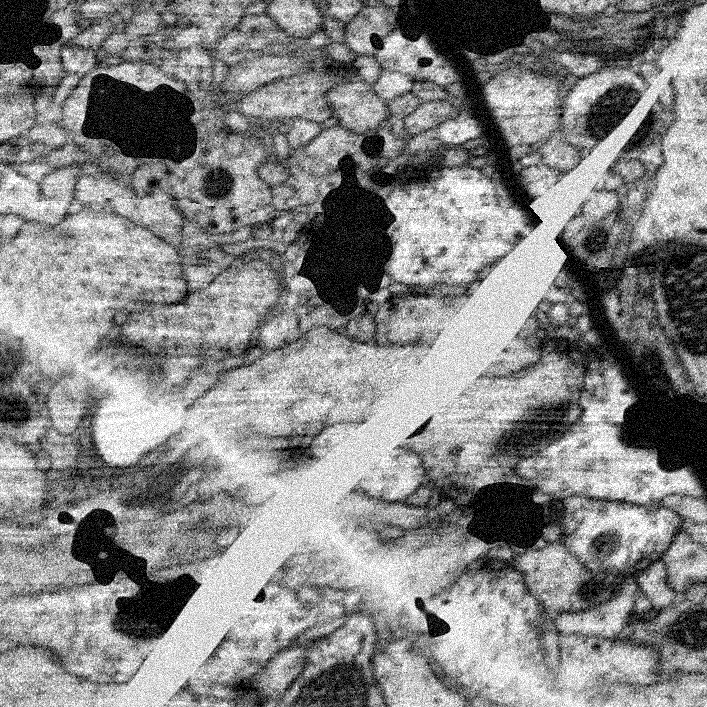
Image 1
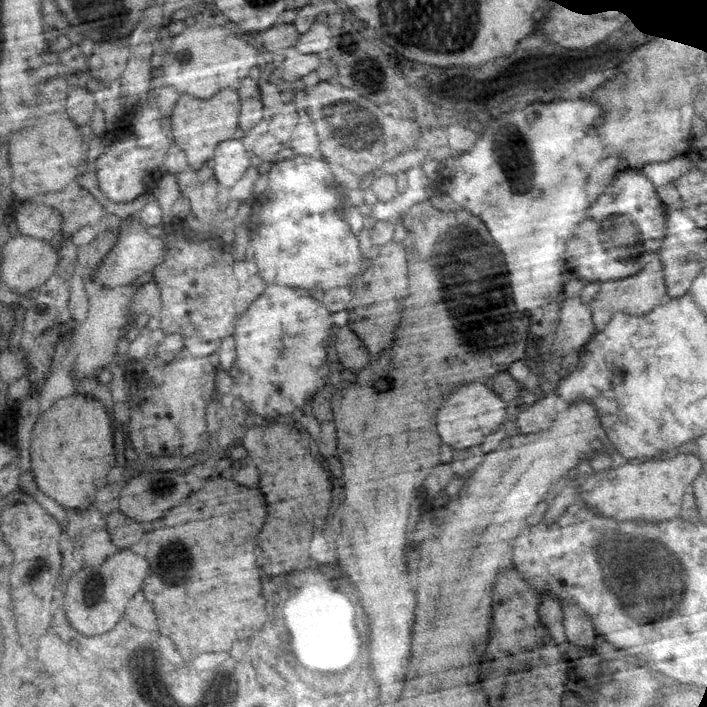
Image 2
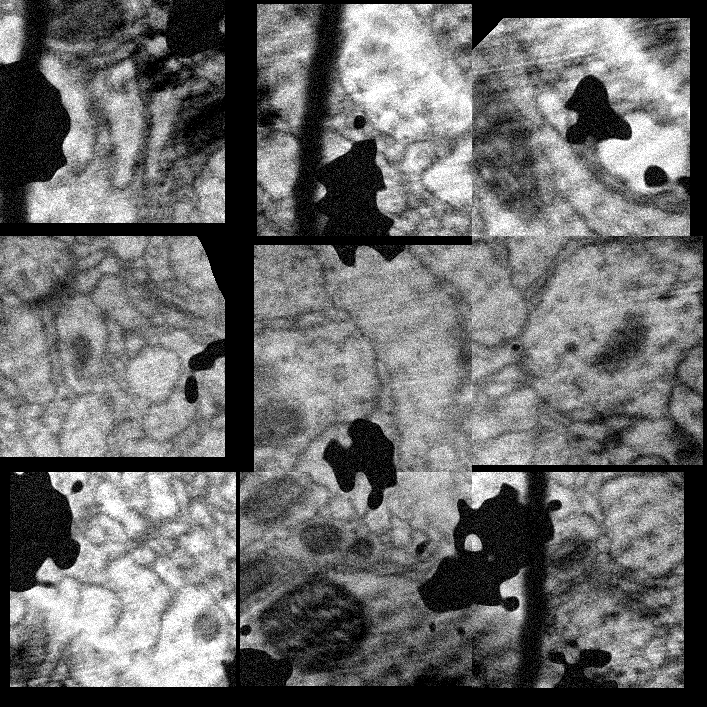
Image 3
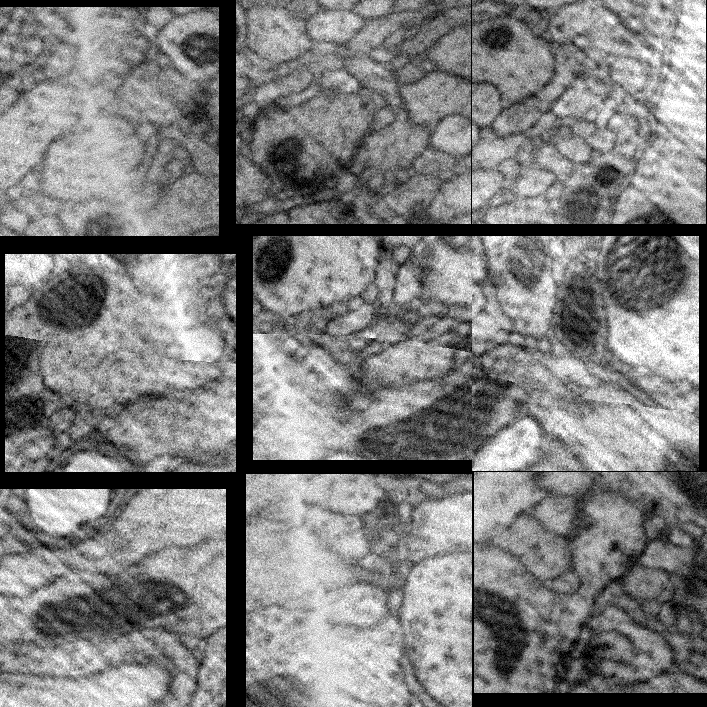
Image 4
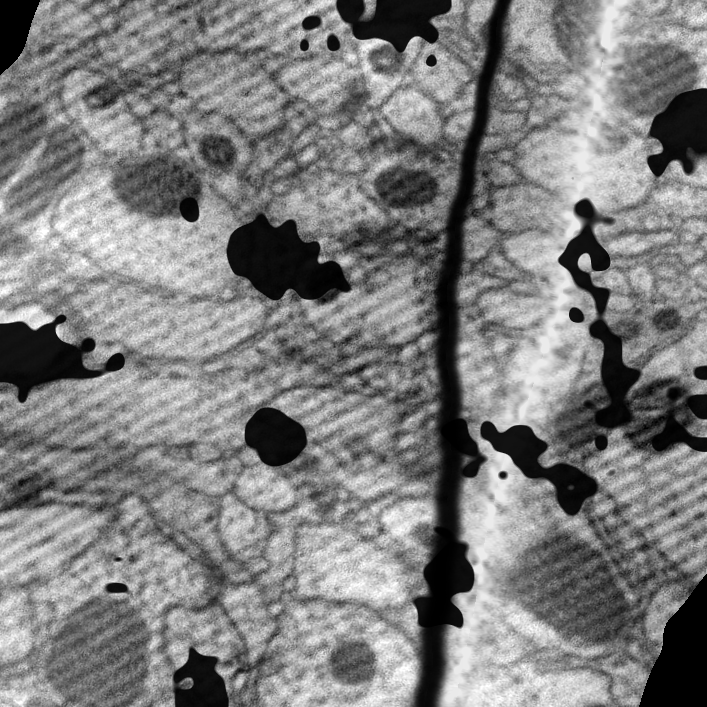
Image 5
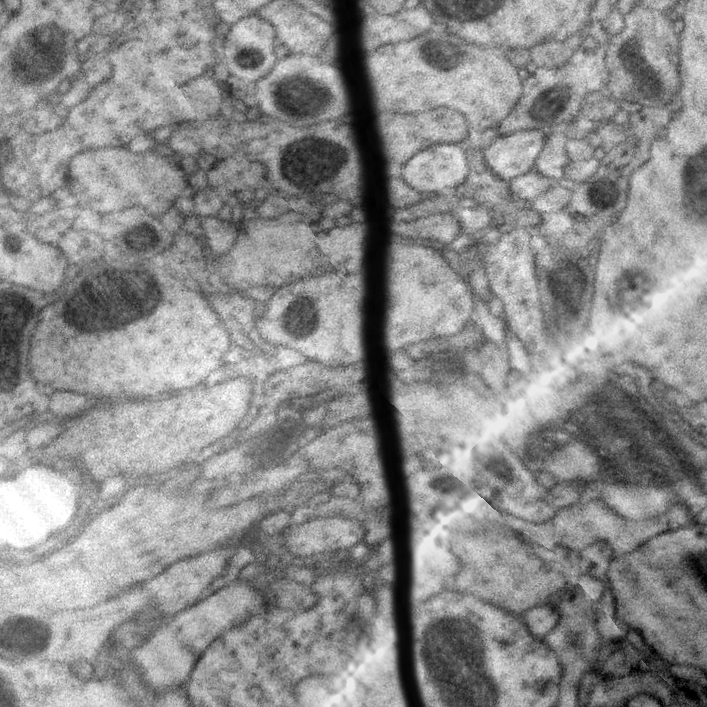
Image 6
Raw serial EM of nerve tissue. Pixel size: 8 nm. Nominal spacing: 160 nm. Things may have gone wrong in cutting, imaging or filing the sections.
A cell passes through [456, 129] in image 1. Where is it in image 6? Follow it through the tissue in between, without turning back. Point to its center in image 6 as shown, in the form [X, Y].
[442, 167]

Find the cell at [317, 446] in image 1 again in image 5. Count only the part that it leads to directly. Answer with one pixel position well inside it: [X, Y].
[264, 489]

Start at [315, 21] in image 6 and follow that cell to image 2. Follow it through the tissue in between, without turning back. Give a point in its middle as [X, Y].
[136, 251]

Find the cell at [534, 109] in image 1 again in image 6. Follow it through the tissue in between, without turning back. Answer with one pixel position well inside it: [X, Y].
[437, 71]

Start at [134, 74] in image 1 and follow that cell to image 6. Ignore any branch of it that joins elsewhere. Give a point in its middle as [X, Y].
[111, 180]

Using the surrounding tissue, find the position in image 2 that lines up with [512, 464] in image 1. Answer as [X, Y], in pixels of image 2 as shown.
[509, 295]

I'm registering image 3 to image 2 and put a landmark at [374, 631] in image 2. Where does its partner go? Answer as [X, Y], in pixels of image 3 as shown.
[621, 204]

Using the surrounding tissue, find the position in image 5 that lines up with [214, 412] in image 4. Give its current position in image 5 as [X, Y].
[200, 318]

